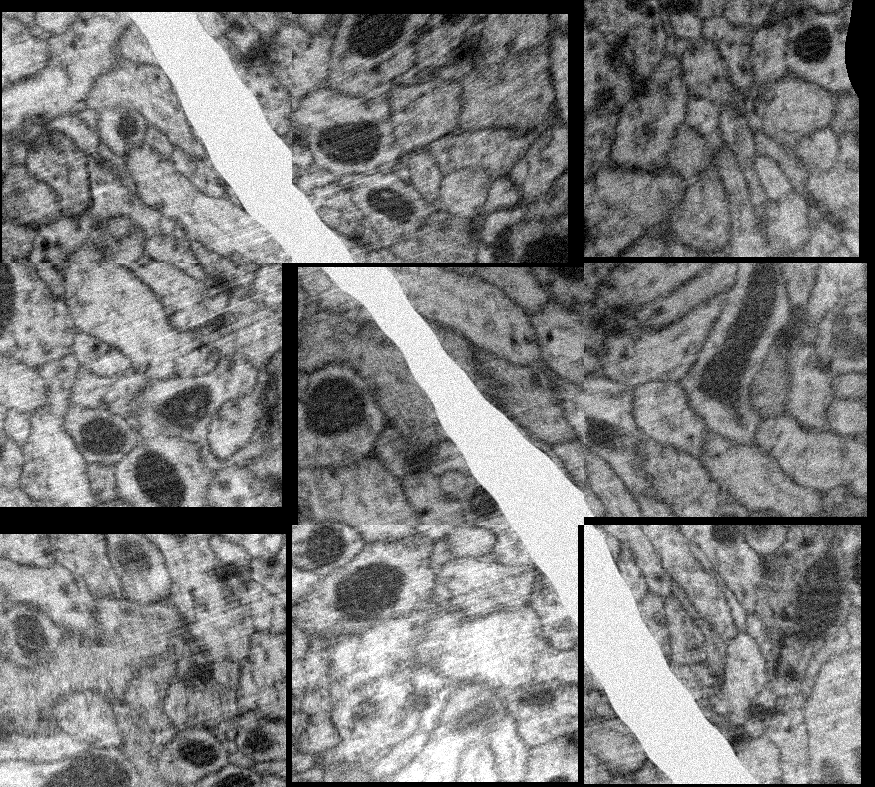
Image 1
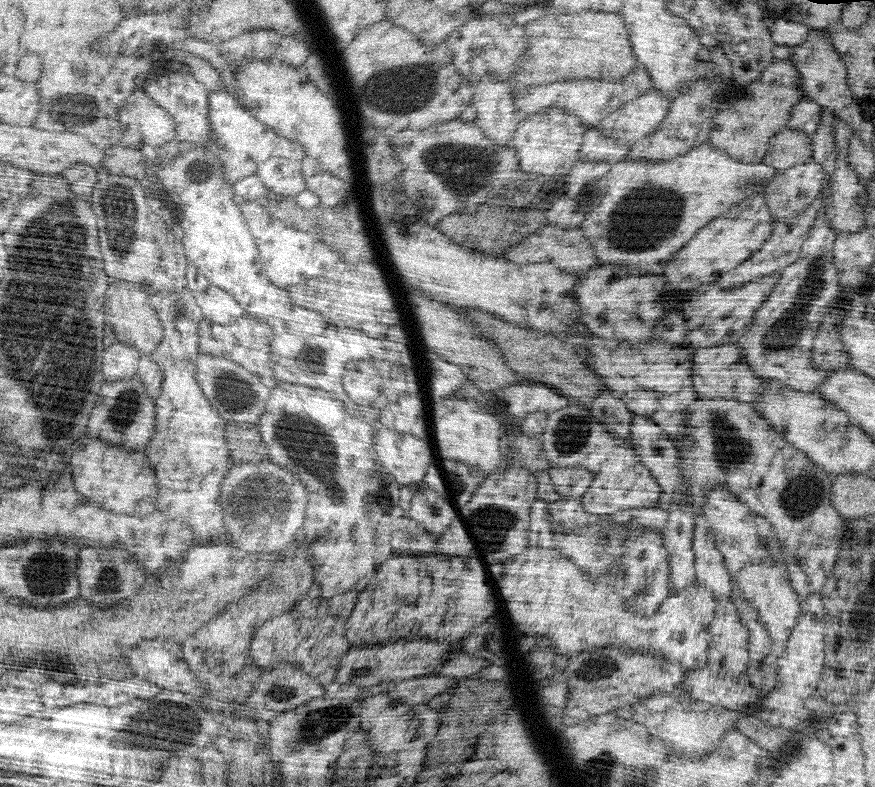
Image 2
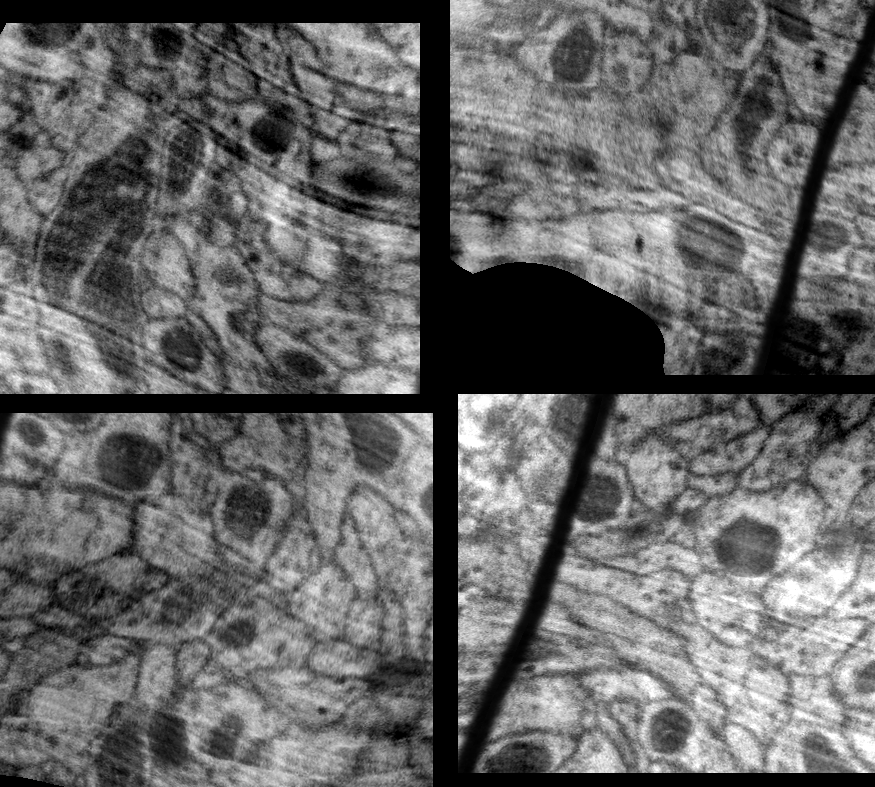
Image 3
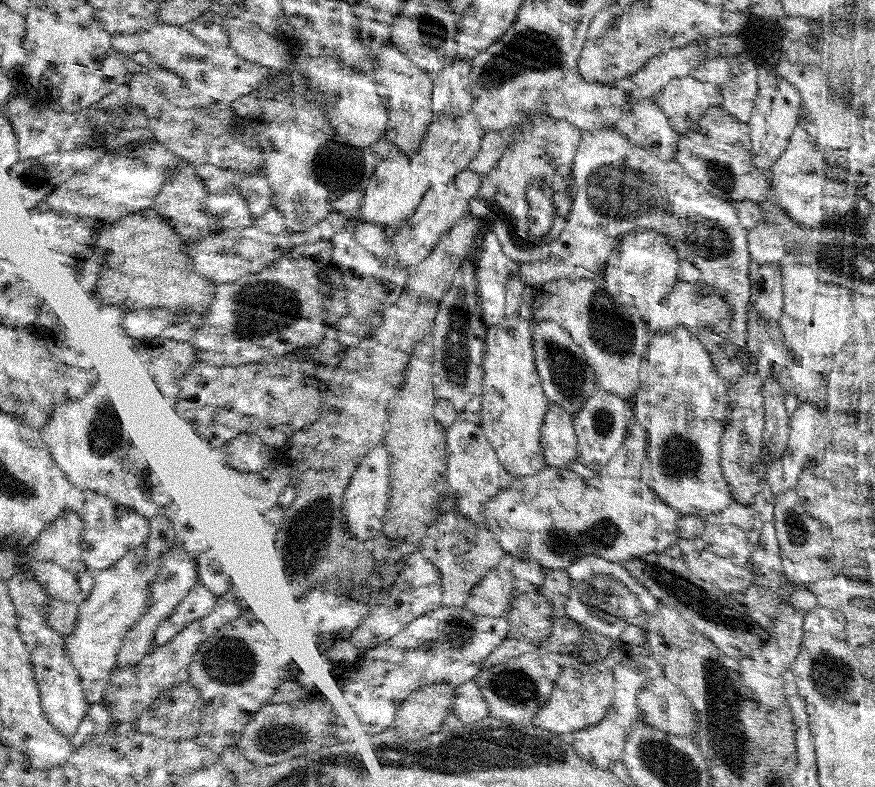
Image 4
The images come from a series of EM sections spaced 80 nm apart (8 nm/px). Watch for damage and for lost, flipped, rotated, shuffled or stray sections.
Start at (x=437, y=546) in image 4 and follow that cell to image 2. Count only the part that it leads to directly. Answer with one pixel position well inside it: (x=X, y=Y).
(x=249, y=345)

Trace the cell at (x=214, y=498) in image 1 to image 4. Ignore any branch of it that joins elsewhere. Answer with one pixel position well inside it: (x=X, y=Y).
(x=559, y=436)

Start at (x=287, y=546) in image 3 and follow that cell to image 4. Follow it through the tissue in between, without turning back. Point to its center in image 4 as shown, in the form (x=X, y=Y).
(x=642, y=121)

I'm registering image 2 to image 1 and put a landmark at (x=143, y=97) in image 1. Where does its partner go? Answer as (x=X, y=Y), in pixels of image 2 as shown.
(x=274, y=16)

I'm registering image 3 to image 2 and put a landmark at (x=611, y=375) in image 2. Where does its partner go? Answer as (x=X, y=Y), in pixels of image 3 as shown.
(x=716, y=680)

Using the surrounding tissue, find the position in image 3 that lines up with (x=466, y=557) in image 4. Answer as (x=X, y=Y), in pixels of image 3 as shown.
(x=335, y=332)

